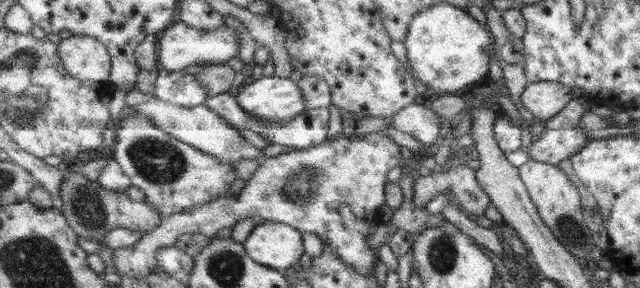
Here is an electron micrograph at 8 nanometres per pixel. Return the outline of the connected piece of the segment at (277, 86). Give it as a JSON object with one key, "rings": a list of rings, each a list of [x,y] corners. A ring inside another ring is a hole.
{"rings":[[[272,75],[259,80],[246,80],[243,88],[235,95],[242,108],[251,115],[260,118],[262,122],[288,122],[309,110],[304,90],[300,88],[298,82],[291,80],[291,78],[279,78],[279,76]]]}

